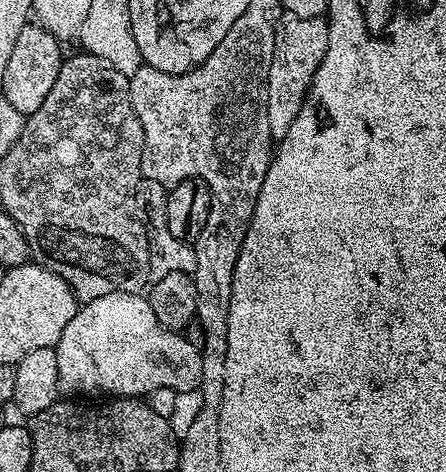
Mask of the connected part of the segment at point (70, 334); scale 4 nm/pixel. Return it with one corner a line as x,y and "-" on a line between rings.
107,293
107,297
95,297
82,302
77,308
75,317
71,317
71,322
67,324
67,329
63,329
63,337
59,337
55,350
59,361
59,385
61,391
64,394
69,394
66,395
69,397
147,397
155,389
171,389
175,392
195,390
200,388
201,378
203,377
203,361
201,360
200,350
191,345
182,332
172,331
163,325
159,325
159,321
155,317
155,309
151,309
148,298
141,293
135,295
131,293

